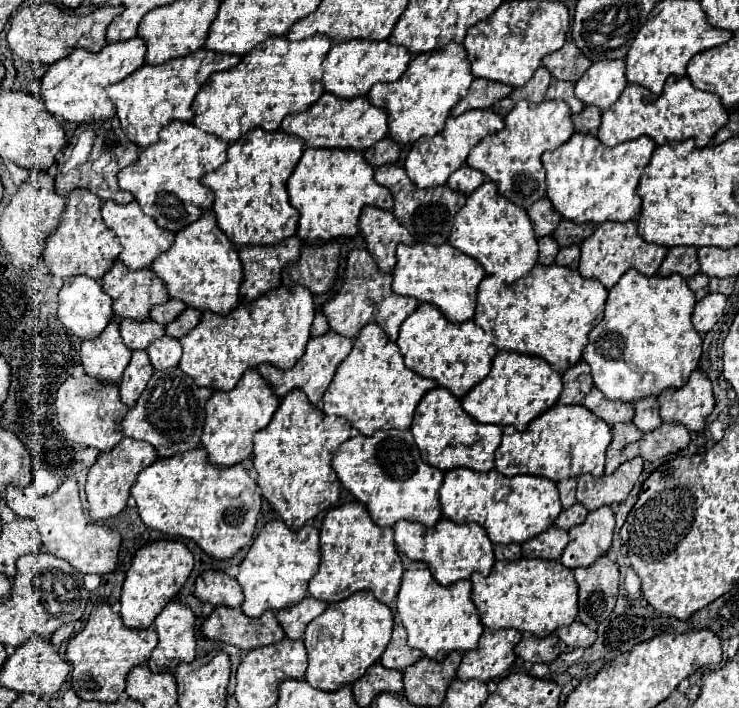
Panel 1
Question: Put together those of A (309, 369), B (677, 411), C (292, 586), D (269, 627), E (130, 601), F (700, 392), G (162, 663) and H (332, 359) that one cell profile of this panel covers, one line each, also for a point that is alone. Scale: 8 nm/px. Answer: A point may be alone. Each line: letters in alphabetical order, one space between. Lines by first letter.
A H
B F
C
D
E
G

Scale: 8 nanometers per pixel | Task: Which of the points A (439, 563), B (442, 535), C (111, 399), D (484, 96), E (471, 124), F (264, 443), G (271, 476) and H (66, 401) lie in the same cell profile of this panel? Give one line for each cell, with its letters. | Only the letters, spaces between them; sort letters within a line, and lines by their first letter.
A B
C H
D
E
F G

